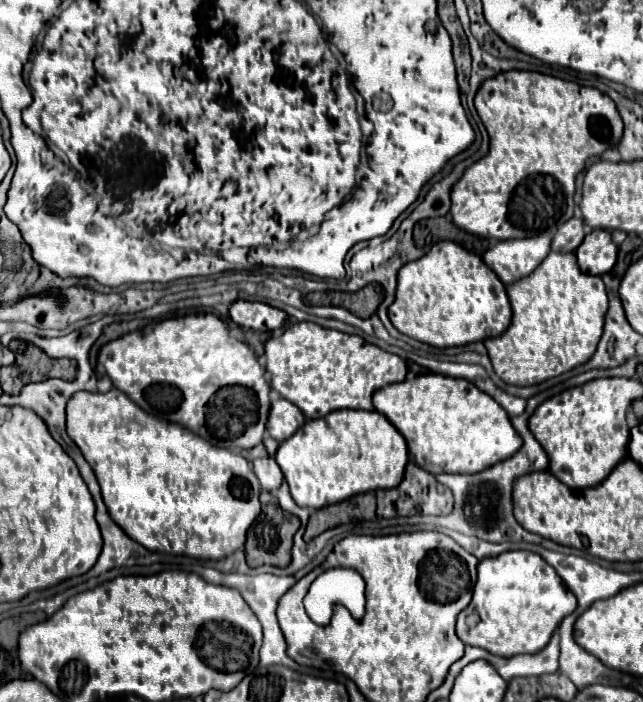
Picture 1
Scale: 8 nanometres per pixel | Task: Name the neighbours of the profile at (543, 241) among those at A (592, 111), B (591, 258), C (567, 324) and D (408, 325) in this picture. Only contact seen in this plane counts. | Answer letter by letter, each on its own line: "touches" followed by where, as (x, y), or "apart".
A: touches (526, 237)
B: apart
C: touches (530, 273)
D: touches (493, 271)

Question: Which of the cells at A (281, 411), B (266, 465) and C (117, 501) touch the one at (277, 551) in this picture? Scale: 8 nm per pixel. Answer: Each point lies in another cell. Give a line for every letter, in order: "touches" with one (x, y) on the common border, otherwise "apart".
A: apart
B: touches (268, 491)
C: touches (254, 521)

